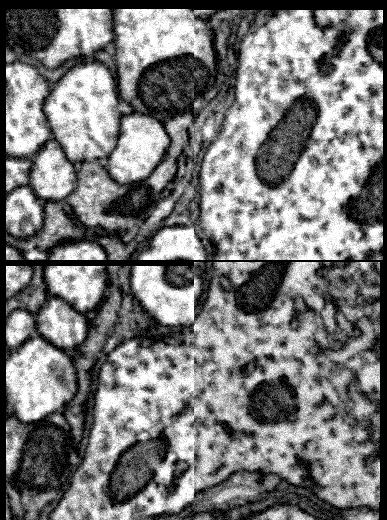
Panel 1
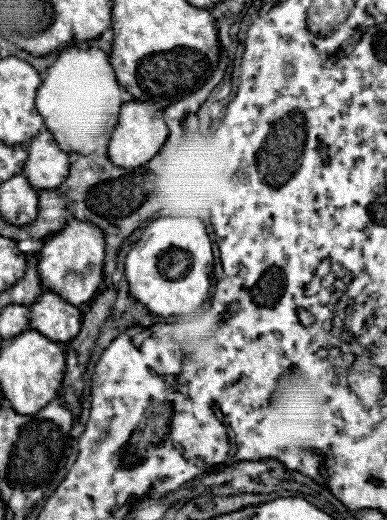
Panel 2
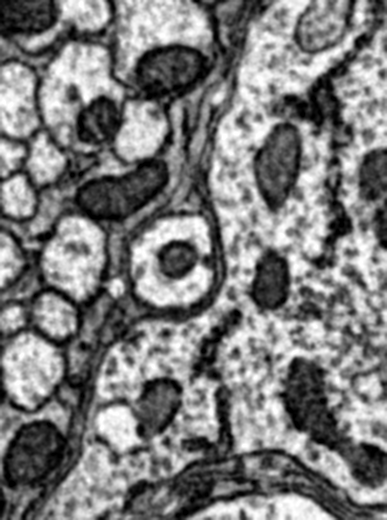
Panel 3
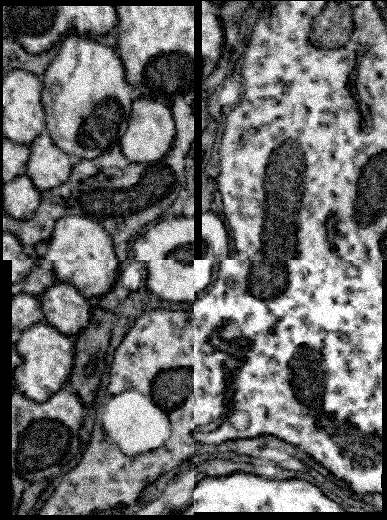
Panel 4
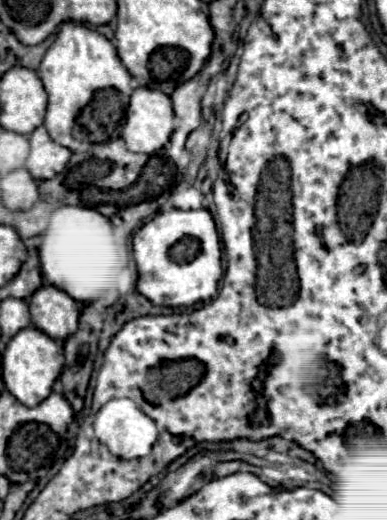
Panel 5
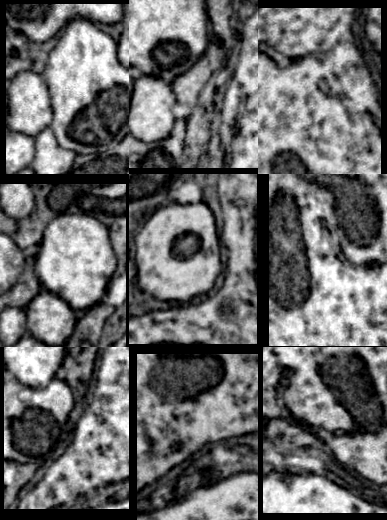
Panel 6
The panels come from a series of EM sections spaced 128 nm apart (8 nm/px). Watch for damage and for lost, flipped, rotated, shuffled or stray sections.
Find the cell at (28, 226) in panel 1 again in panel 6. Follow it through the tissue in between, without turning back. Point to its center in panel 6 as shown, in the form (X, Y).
(17, 199)

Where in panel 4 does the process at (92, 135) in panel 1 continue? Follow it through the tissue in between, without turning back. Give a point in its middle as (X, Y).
(85, 72)

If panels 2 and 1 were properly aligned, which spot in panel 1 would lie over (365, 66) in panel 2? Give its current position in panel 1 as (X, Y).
(361, 75)

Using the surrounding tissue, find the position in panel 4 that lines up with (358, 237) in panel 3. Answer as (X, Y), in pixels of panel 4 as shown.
(366, 237)

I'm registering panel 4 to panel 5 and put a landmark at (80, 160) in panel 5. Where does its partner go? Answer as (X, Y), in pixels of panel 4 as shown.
(83, 165)

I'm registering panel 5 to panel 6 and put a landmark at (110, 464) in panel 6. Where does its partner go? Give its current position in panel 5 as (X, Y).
(106, 475)

